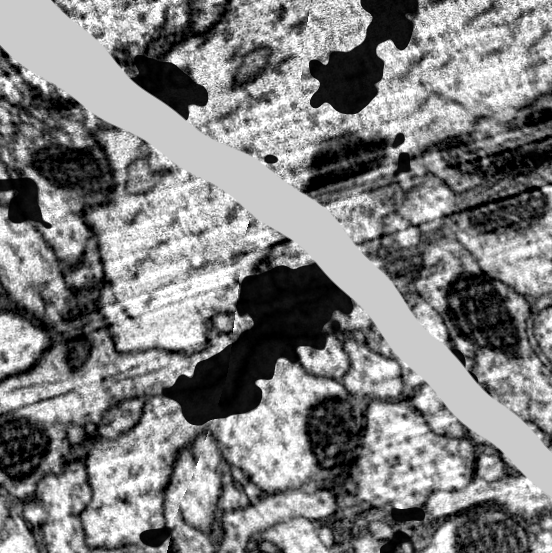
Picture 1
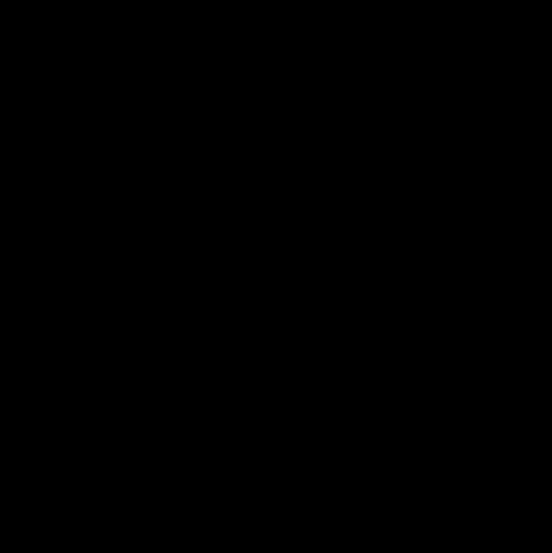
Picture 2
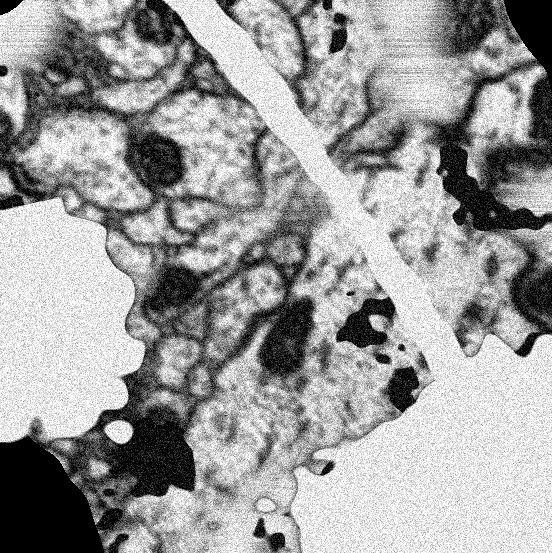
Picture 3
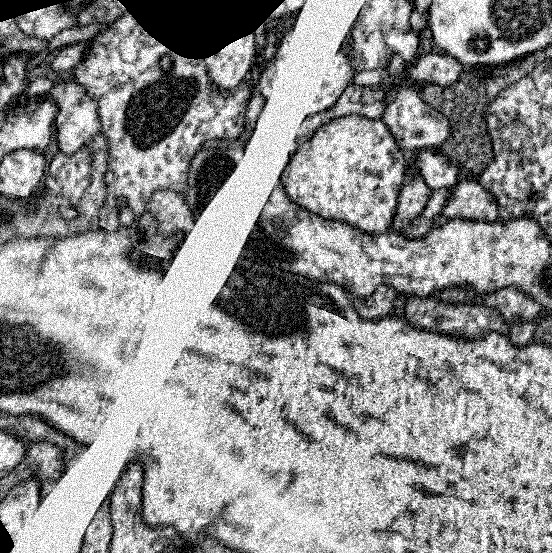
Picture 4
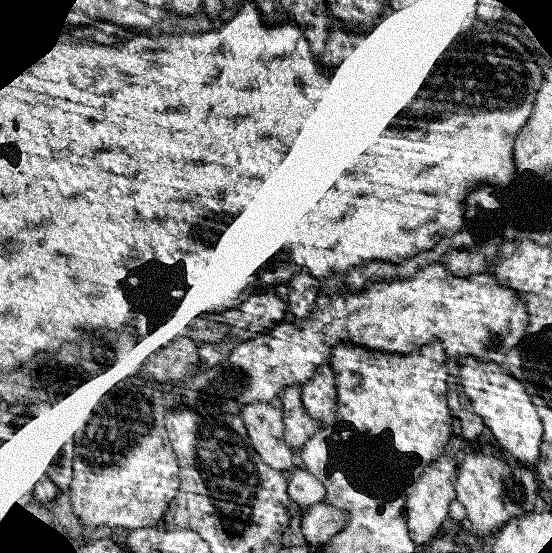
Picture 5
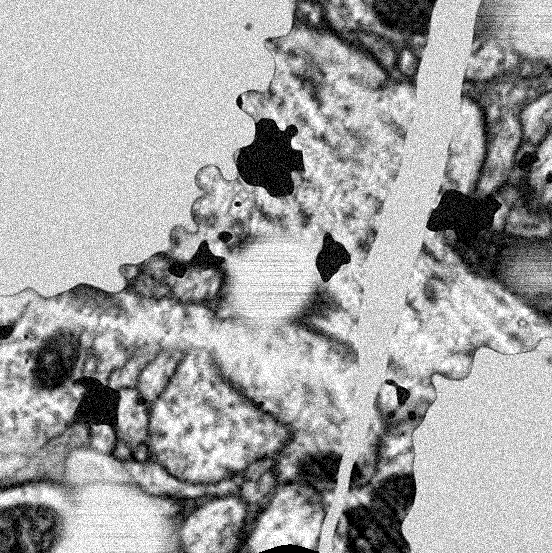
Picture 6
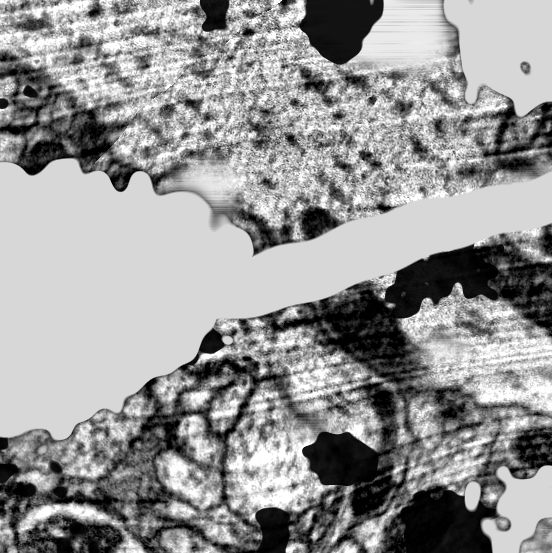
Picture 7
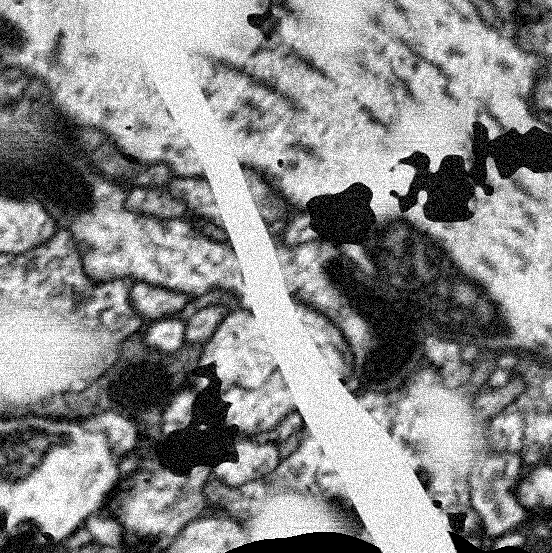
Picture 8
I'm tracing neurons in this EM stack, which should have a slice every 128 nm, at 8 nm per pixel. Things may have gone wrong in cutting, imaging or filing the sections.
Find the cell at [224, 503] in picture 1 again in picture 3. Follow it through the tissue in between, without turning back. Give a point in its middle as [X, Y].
[204, 68]

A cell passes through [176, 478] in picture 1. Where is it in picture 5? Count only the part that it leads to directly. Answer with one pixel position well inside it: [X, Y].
[504, 406]

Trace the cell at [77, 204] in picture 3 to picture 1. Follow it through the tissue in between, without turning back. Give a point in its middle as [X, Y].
[447, 423]

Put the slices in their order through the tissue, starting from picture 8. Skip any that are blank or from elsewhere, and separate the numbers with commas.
8, 4, 7, 6, 5, 3, 1

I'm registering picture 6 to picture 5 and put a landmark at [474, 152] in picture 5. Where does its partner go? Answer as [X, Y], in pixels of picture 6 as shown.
[519, 339]

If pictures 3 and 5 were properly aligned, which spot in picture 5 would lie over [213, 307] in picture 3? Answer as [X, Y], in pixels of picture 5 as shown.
[225, 337]

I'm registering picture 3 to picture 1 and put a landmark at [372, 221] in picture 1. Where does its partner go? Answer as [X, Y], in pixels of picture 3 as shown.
[221, 325]

